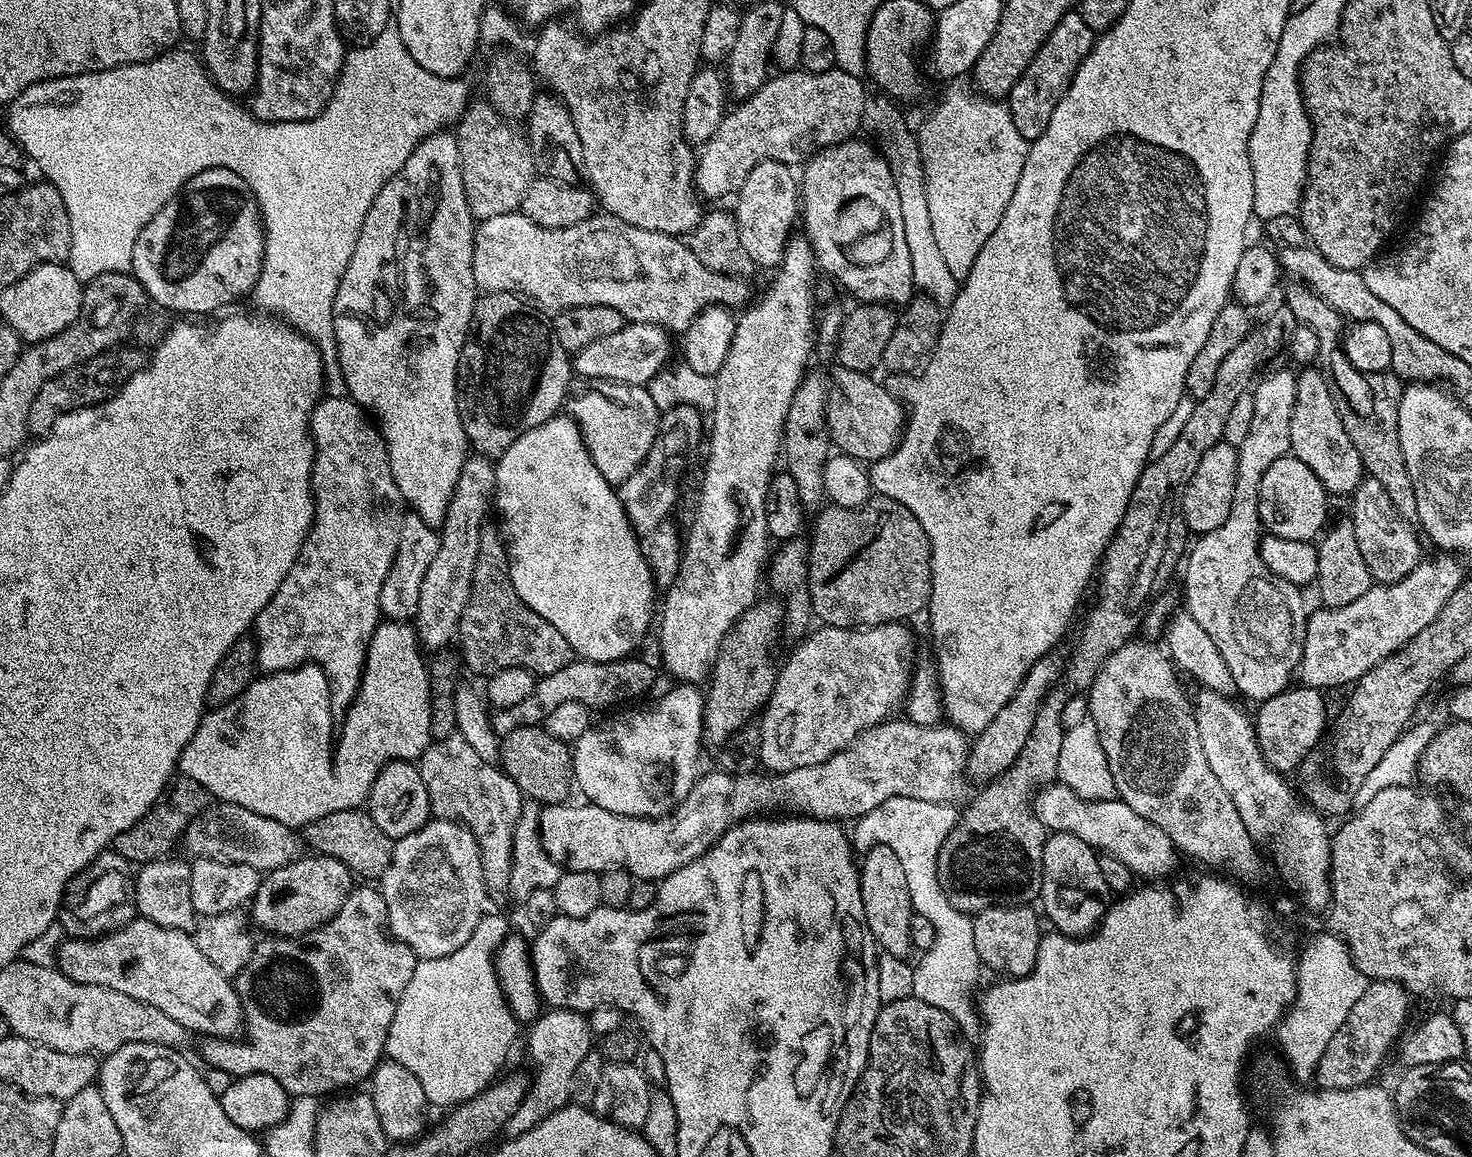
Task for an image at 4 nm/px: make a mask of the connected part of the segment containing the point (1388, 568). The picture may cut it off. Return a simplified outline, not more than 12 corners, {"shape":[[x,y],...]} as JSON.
{"shape":[[1382,482],[1351,493],[1350,523],[1377,583],[1419,563],[1413,525]]}

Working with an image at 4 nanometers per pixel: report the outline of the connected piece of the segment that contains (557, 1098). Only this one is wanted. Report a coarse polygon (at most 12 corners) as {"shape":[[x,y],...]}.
{"shape":[[569,1008],[527,1029],[536,1077],[508,1120],[520,1136],[569,1103],[592,1048],[589,1017]]}

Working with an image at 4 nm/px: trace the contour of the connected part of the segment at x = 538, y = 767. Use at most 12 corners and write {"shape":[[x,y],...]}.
{"shape":[[541,725],[501,739],[499,765],[538,804],[574,788],[571,747]]}

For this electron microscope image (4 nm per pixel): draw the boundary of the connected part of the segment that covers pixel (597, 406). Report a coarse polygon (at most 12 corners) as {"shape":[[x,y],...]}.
{"shape":[[581,379],[566,412],[600,473],[622,485],[662,410],[647,387]]}

